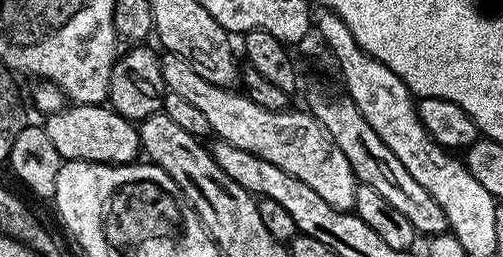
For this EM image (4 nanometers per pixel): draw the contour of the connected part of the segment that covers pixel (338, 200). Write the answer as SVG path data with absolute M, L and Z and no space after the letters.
M168 54L163 63L167 89L194 103L206 115L206 120L210 120L212 134L217 139L238 148L246 148L246 152L254 152L254 156L262 156L262 160L270 160L270 164L278 164L282 172L290 172L290 176L302 180L302 184L310 184L310 188L314 188L314 192L318 192L318 196L322 196L326 204L339 210L353 209L358 185L356 173L350 168L350 160L342 156L342 148L338 148L338 144L330 140L328 133L311 113L303 109L262 108L239 89L202 80L191 64L176 54Z

